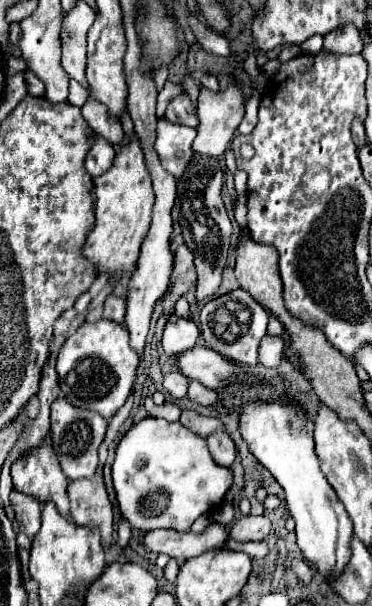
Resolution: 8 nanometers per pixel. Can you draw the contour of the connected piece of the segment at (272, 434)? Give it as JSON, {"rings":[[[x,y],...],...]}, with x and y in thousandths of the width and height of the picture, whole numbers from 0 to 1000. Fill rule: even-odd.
{"rings":[[[664,663],[648,673],[642,710],[685,756],[761,802],[777,851],[798,865],[798,901],[815,921],[836,937],[852,941],[858,950],[868,950],[879,964],[890,964],[927,944],[944,924],[949,868],[906,815],[863,782],[858,756],[841,736],[841,700],[831,686],[793,667]]]}

